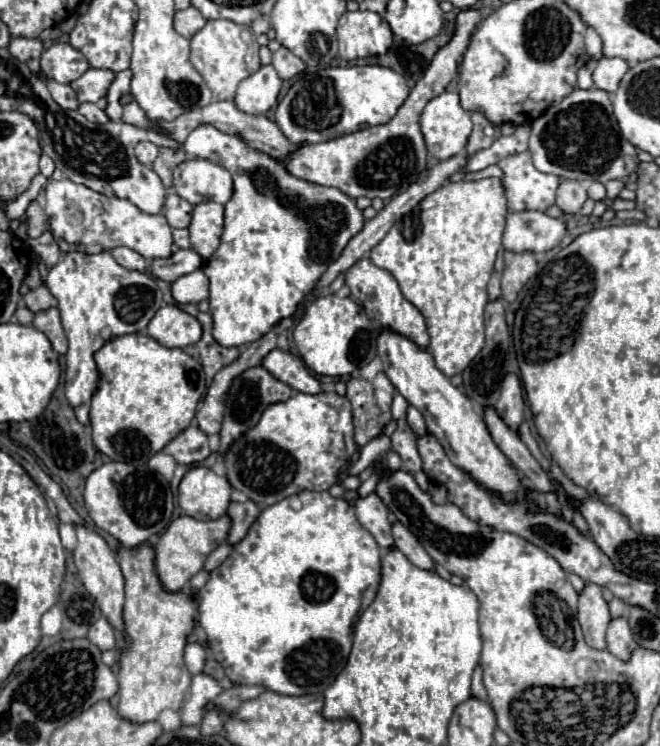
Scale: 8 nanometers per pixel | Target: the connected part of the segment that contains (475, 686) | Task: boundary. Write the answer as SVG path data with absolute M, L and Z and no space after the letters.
M478 665L476 669L474 669L474 675L472 675L472 693L474 693L474 697L478 697L478 699L486 699L486 689L484 689L484 685L482 685L482 667Z

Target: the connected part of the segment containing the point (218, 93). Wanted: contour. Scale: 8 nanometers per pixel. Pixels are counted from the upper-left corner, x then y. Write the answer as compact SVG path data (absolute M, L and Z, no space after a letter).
M210 19L206 25L190 39L190 61L194 69L204 77L208 89L212 91L214 101L234 99L236 87L242 79L246 79L250 73L258 71L260 57L258 57L258 41L254 31L248 25L238 25L234 21L226 19Z

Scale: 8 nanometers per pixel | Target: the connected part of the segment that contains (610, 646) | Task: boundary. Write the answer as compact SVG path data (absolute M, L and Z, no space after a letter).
M626 615L610 619L608 631L606 631L606 649L616 657L622 657L624 661L630 657L630 651L636 649Z

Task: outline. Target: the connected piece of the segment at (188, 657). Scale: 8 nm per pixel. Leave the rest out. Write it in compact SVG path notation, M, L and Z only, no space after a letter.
M188 643L186 645L186 651L184 651L184 661L186 661L186 667L192 675L198 675L202 673L204 665L206 665L206 647L202 643Z

